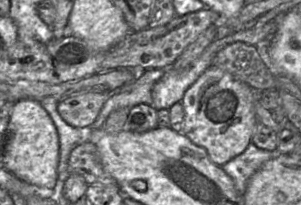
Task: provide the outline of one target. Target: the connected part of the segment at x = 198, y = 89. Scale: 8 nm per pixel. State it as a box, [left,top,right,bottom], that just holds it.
[182,65,258,166]

